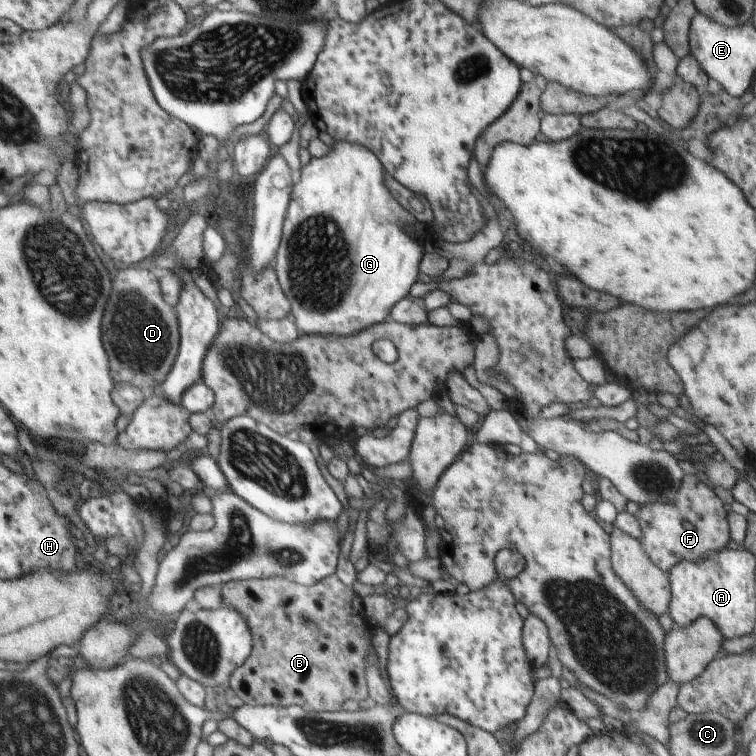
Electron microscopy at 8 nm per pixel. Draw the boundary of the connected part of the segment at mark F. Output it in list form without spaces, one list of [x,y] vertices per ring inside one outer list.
[[[685,474],[681,488],[671,502],[653,502],[637,510],[634,517],[641,528],[638,540],[641,540],[641,548],[645,548],[645,554],[657,568],[669,572],[681,560],[697,562],[727,546],[727,514],[723,510],[723,502],[713,492],[717,492],[713,484],[705,484],[705,480]]]

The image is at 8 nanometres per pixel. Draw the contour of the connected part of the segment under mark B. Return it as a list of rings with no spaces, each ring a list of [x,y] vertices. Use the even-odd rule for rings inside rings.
[[[329,575],[328,579],[321,580],[319,584],[302,585],[296,581],[285,580],[283,576],[275,576],[271,578],[250,578],[239,581],[229,581],[221,586],[223,593],[223,602],[231,608],[236,608],[243,614],[245,620],[248,620],[249,628],[253,632],[253,652],[251,656],[245,660],[241,667],[233,671],[229,675],[229,684],[235,695],[242,700],[243,704],[255,705],[275,705],[291,708],[292,705],[299,705],[306,711],[321,712],[321,710],[340,710],[345,708],[345,704],[349,704],[349,700],[355,701],[357,704],[361,700],[369,700],[369,690],[367,690],[367,678],[365,678],[365,670],[367,666],[377,666],[378,656],[373,647],[373,629],[374,621],[370,620],[365,614],[365,604],[357,592],[353,592],[353,588],[349,584],[345,584],[345,580],[341,580],[341,576]]]

